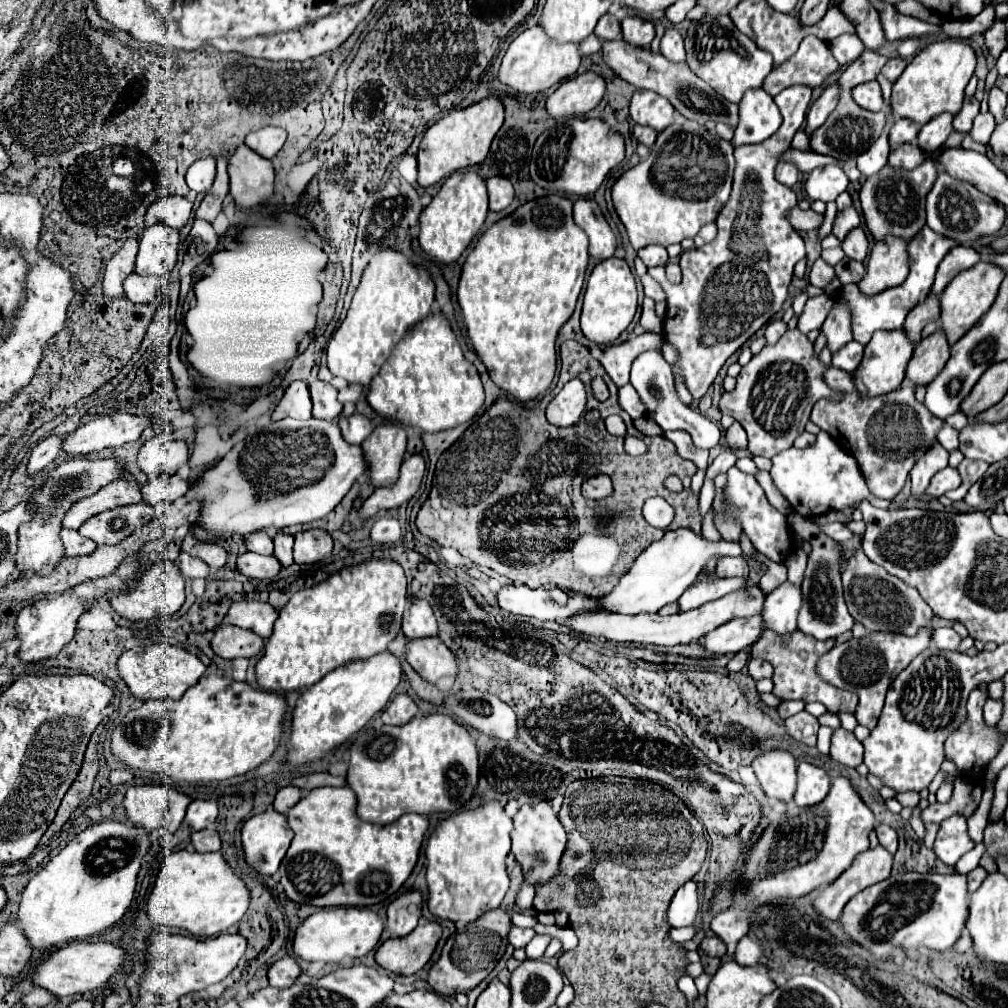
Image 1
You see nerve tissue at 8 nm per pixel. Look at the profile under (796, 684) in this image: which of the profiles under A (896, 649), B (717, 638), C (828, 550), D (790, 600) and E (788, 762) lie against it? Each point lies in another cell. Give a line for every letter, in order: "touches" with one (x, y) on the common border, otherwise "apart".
A: touches (834, 685)
B: touches (756, 639)
C: touches (815, 637)
D: touches (780, 633)
E: apart

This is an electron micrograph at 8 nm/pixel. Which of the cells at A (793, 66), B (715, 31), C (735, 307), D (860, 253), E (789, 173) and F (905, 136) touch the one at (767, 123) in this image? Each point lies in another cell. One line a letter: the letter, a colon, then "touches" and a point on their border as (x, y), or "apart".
A: touches (766, 92)
B: touches (746, 91)
C: touches (772, 133)
D: apart
E: apart
F: apart

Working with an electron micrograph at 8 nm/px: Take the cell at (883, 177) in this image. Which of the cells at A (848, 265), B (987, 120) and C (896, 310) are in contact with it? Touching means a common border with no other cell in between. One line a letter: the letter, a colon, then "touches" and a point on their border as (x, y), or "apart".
A: apart
B: apart
C: touches (917, 232)

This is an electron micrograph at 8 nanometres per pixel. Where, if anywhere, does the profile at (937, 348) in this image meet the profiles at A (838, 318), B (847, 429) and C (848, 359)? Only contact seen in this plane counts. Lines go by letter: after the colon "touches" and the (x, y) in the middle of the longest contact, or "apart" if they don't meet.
A: apart
B: touches (910, 382)
C: apart

